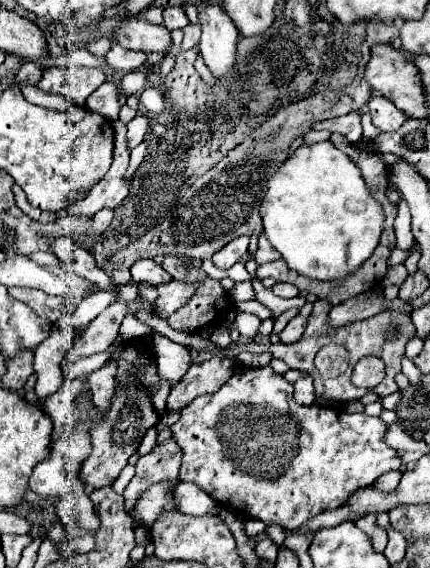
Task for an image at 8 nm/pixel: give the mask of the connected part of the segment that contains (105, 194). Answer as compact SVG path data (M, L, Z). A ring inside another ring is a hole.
M116 120L114 126L114 162L104 178L90 190L90 194L82 202L74 202L68 206L70 216L86 216L92 218L102 208L116 208L128 196L128 184L124 182L124 172L130 162L130 150L126 146L126 126Z

